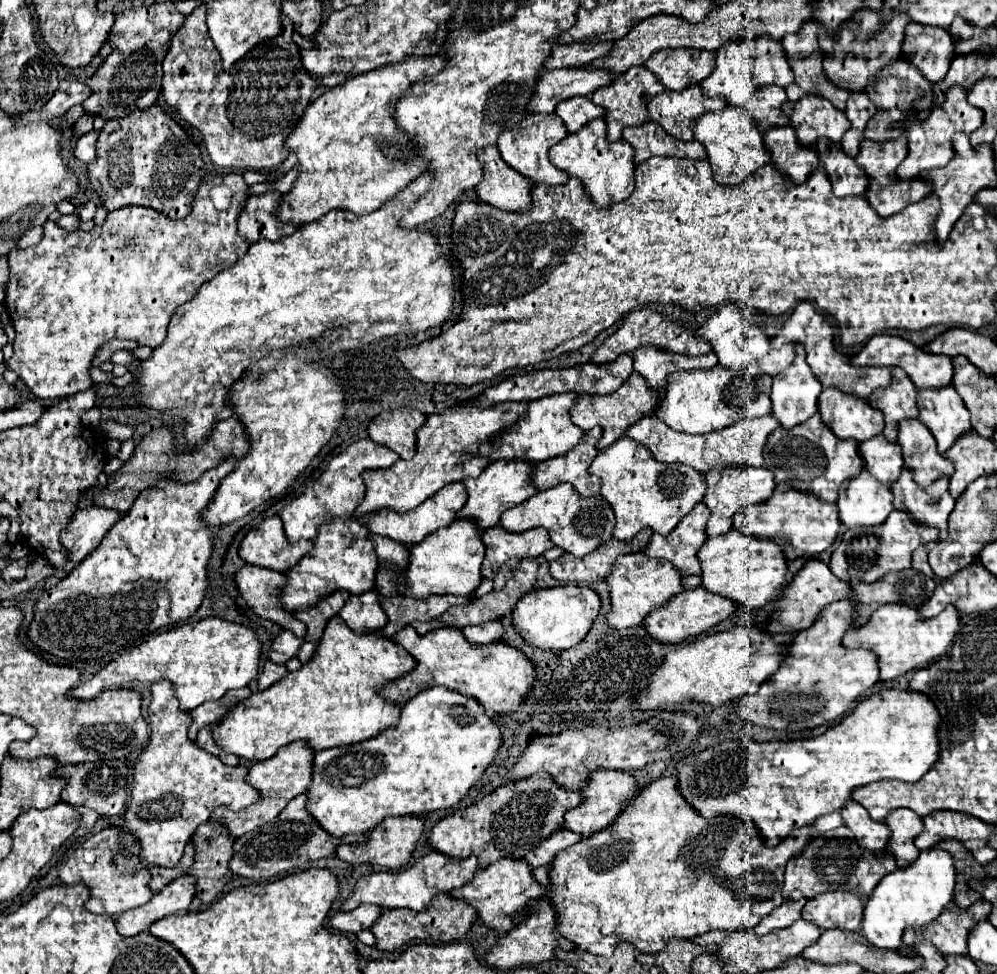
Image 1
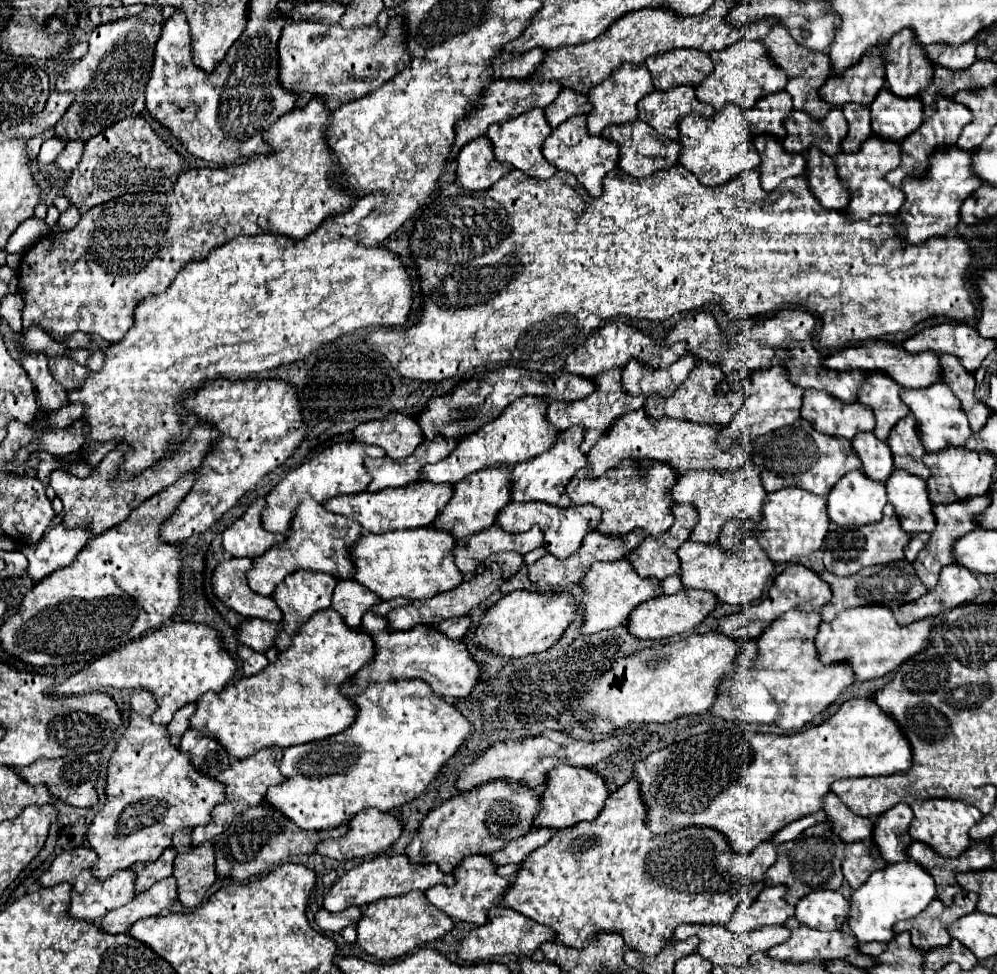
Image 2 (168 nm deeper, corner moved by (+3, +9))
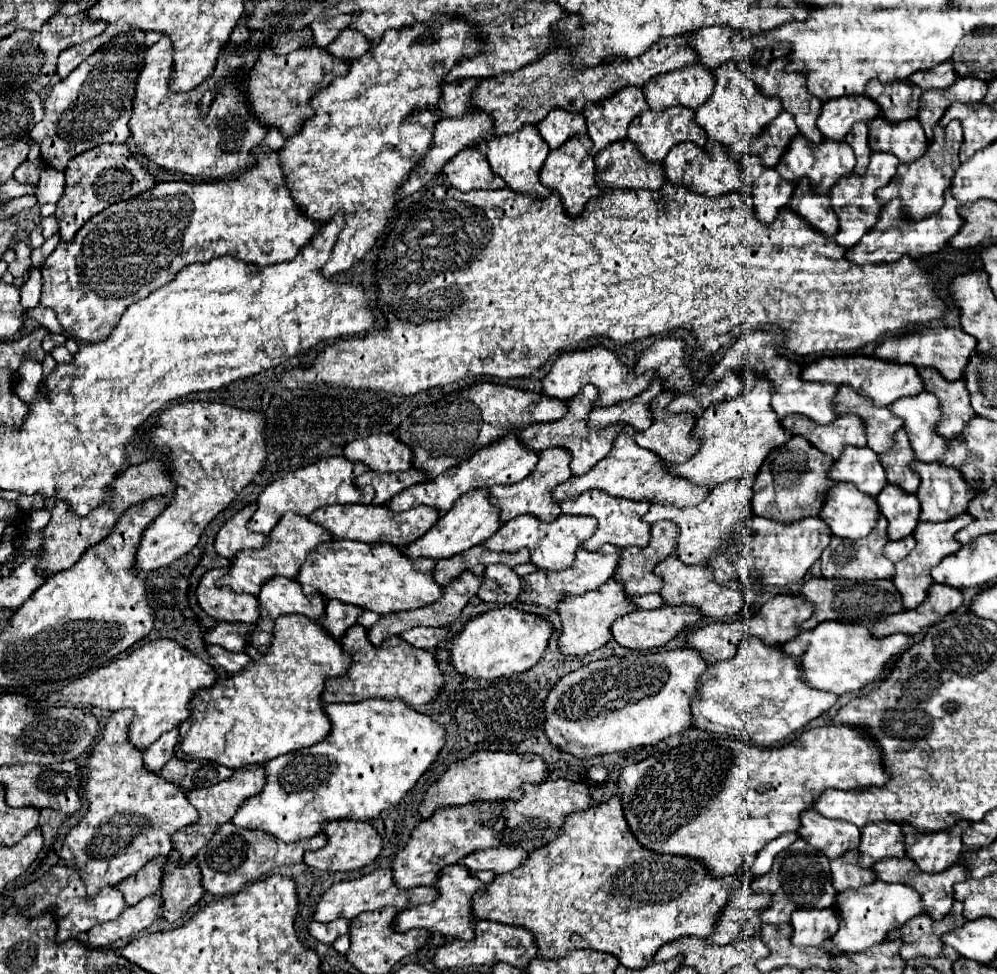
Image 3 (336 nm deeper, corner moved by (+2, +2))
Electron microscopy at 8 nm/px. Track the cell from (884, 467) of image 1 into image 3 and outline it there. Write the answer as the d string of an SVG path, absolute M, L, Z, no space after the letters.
M847 447L829 475L835 481L851 481L859 491L873 497L887 485L887 473L883 473L877 453L867 447Z

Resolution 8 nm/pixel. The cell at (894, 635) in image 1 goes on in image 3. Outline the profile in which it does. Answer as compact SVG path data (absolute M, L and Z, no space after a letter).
M825 621L811 631L801 631L797 637L783 645L783 651L797 659L799 667L803 669L803 679L811 687L843 695L881 681L885 675L885 667L905 651L911 639L911 635L889 635L879 639L865 625Z

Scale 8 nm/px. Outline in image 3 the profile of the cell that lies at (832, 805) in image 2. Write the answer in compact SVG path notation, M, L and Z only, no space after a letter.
M807 809L803 813L799 833L805 841L809 841L815 849L821 849L831 859L843 855L847 849L857 849L861 837L861 831L855 825L827 819L815 809Z

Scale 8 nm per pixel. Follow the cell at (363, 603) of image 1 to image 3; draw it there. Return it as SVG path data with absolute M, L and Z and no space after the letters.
M327 601L323 625L335 639L341 639L347 633L347 629L357 623L361 613L363 609L355 609L355 605L343 605L341 601Z

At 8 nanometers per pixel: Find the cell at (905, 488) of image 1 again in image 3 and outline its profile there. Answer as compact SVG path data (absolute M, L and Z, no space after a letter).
M887 485L877 495L877 505L889 521L889 539L897 541L915 531L921 513L917 495L903 493L903 489L895 489L895 485Z

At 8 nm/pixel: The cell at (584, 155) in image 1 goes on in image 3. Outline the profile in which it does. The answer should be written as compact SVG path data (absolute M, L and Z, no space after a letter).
M579 135L579 137L571 137L567 139L559 149L553 149L547 157L547 163L543 165L543 169L539 171L539 179L543 185L547 185L549 189L553 191L559 191L561 193L561 199L563 199L563 207L565 211L575 217L575 215L581 215L583 209L585 209L585 203L599 195L599 185L595 181L595 161L589 153L583 151L583 147L579 143L585 143L585 135Z

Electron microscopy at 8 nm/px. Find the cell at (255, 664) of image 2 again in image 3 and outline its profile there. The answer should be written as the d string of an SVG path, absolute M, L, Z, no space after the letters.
M209 645L209 655L229 673L241 673L251 663L251 657L247 653L231 653L227 649L221 649L219 645Z

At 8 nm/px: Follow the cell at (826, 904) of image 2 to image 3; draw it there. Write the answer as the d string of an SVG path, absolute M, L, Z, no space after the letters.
M799 909L791 915L795 945L819 947L823 941L835 935L839 929L839 917L835 909Z

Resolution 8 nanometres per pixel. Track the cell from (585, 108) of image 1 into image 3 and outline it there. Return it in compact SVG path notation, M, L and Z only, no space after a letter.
M555 109L555 113L549 113L543 121L539 121L537 129L551 149L557 149L569 137L587 131L581 113L563 113L563 109Z

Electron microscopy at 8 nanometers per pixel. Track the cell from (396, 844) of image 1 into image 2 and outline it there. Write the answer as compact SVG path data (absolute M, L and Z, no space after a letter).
M362 810L360 814L356 814L350 822L348 822L348 832L342 838L326 838L322 842L318 842L316 852L334 860L352 860L352 858L366 858L366 856L374 856L384 852L386 848L390 848L396 838L402 834L402 822L398 822L398 818L394 818L388 812L380 812L380 810Z

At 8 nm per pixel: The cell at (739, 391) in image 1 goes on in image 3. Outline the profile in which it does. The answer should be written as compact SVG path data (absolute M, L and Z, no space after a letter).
M675 391L671 393L659 393L651 401L651 413L653 423L643 433L637 433L635 441L657 453L663 461L669 465L677 465L679 461L687 461L691 453L699 445L691 441L691 429L695 427L695 417L687 413L671 413L667 405L675 399Z

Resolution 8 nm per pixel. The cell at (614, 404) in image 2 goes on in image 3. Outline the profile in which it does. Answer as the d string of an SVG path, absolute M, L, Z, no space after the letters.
M585 385L583 391L579 395L575 395L571 399L567 400L568 412L567 414L555 421L549 421L549 423L539 423L539 425L529 425L527 429L521 431L521 439L527 447L535 449L535 451L543 451L547 447L565 447L573 453L573 459L571 459L571 471L575 475L583 475L587 473L595 463L599 463L609 451L611 451L611 445L617 437L617 433L625 427L623 423L615 423L615 425L609 425L607 429L591 429L587 419L589 419L589 413L593 411L593 407L597 405L597 389L595 385Z

